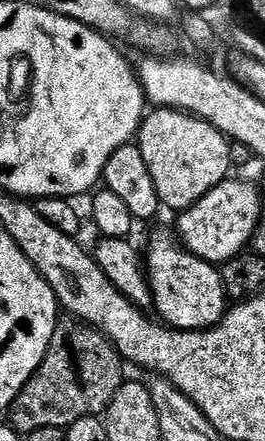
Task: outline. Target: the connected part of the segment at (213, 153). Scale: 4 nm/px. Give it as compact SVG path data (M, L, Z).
M154 109L142 120L138 129L136 144L144 157L144 164L155 183L155 191L163 208L171 207L174 213L187 211L196 201L200 201L216 185L226 182L230 171L231 140L216 130L211 123L206 123L194 115L175 109Z

